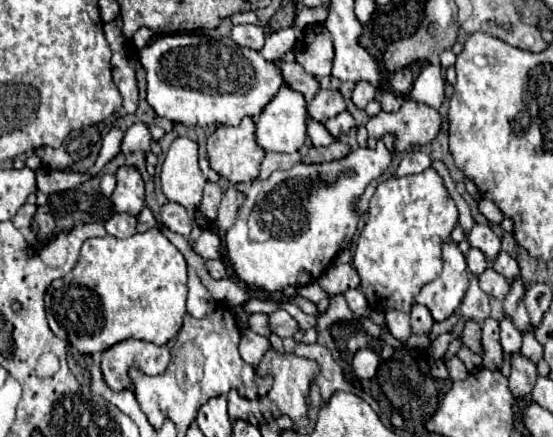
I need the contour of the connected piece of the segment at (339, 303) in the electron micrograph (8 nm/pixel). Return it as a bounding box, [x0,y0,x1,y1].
[317,295,360,331]

